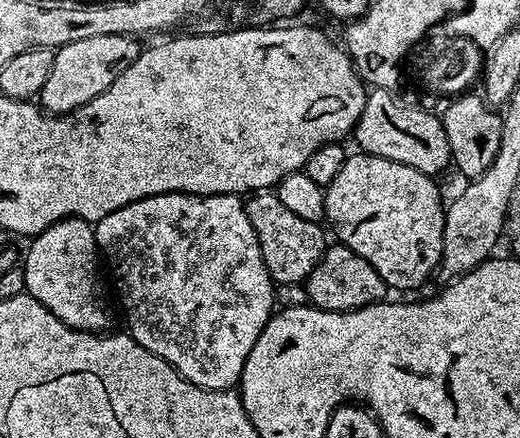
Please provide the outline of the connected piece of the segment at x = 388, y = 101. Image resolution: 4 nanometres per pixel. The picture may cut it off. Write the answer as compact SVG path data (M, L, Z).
M371 88L368 91L361 118L353 129L353 137L359 143L358 151L368 156L389 158L413 166L429 177L438 177L438 172L445 171L447 164L449 168L452 163L449 138L442 119L415 104L406 104L393 93L391 88Z

